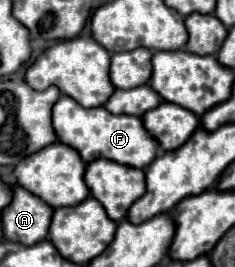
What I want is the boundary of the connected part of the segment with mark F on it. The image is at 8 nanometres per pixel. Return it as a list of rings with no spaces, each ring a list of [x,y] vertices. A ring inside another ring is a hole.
[[[60,96],[52,108],[52,126],[58,140],[70,148],[74,148],[82,160],[94,162],[98,158],[108,158],[124,166],[146,168],[158,154],[158,142],[146,132],[142,120],[138,116],[128,114],[110,114],[104,106],[100,108],[82,108],[74,98]]]

